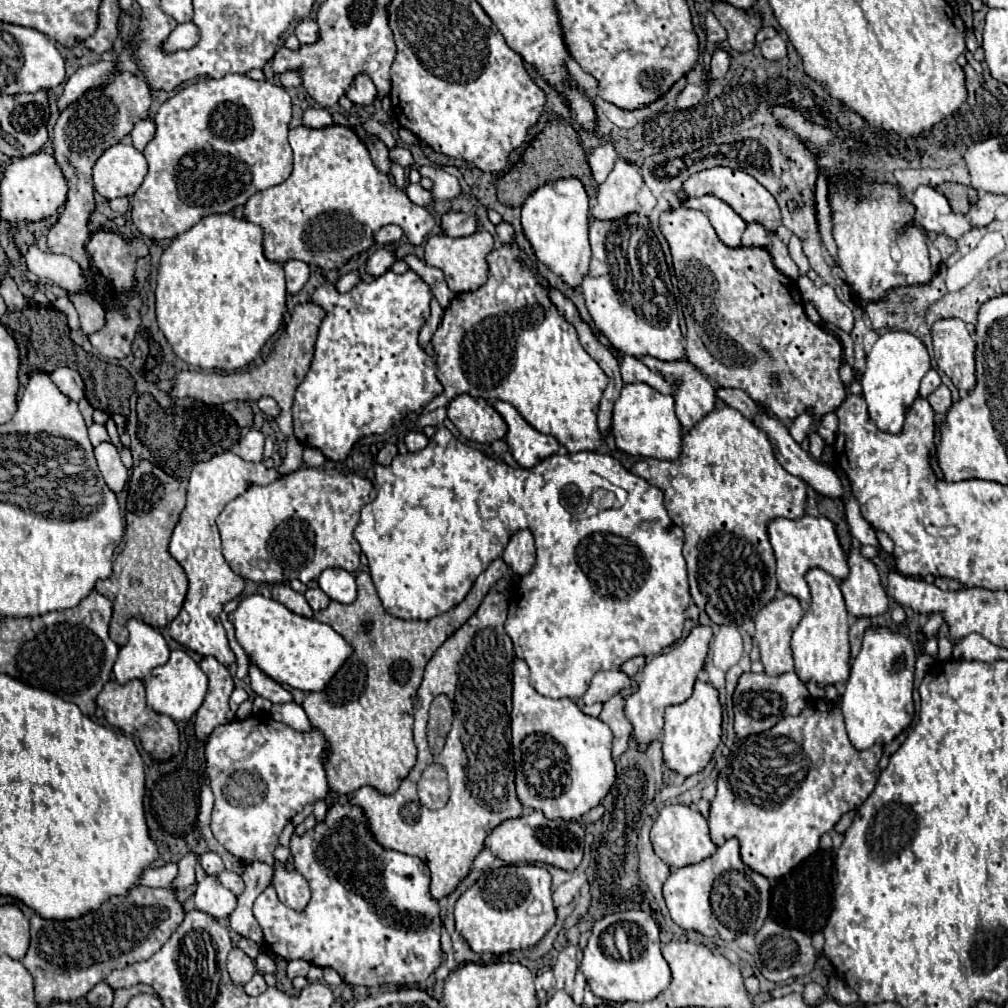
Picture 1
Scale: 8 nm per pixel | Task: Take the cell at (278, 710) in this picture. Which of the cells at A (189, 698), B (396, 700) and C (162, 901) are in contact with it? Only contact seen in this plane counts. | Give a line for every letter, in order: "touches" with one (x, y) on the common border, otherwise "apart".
A: apart
B: touches (306, 715)
C: apart

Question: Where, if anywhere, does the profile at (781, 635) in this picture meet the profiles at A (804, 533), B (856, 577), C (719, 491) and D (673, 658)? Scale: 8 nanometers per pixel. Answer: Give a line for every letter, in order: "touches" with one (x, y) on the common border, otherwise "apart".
A: touches (794, 597)
B: apart
C: touches (764, 606)
D: apart

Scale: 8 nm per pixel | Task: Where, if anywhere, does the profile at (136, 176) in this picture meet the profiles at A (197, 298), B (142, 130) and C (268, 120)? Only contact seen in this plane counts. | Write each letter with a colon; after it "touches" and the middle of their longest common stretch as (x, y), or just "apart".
A: apart
B: touches (136, 147)
C: touches (145, 175)

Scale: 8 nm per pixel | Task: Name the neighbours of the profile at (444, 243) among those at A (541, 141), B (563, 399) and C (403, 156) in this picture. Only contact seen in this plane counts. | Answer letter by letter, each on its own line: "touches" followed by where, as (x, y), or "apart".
A: apart
B: touches (485, 281)
C: apart

